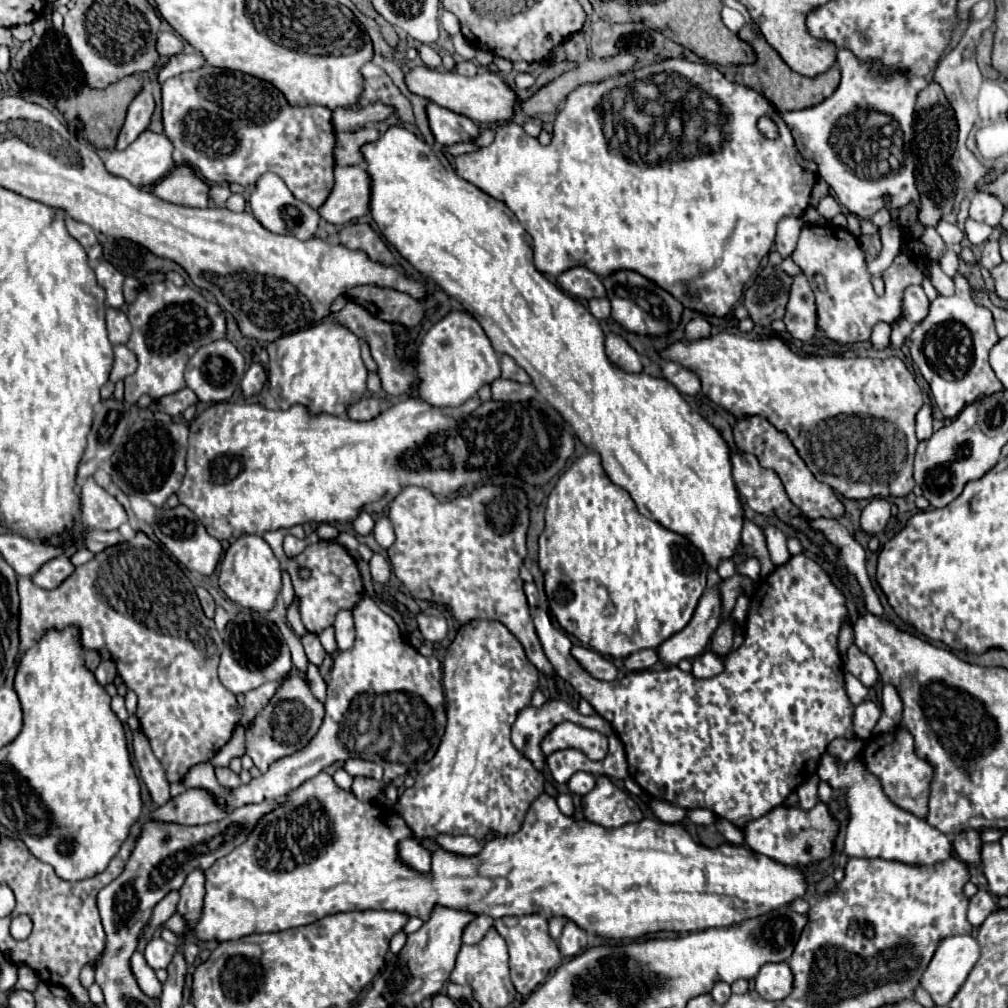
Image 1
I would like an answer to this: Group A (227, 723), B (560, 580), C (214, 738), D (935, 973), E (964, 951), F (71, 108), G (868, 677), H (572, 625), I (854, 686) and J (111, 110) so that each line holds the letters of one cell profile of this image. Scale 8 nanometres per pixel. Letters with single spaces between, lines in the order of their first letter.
A C
B H
D E
F J
G
I

